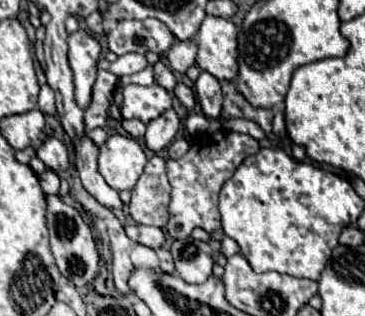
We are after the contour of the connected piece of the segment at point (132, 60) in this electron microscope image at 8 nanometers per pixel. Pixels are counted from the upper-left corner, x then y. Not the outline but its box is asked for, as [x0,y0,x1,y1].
[109,53,147,77]

